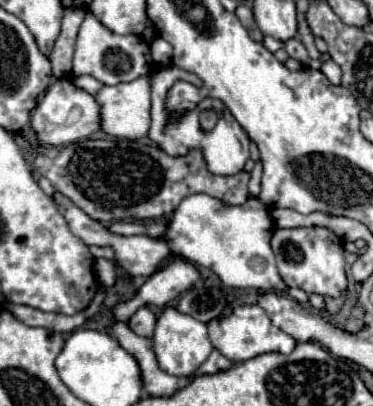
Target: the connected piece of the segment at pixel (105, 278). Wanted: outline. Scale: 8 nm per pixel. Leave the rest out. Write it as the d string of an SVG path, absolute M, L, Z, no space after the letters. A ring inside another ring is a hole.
M97 258L97 260L95 260L95 276L97 276L97 280L99 280L105 288L111 288L111 286L117 282L115 262L105 260L105 258Z

